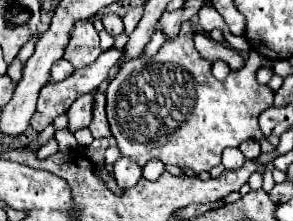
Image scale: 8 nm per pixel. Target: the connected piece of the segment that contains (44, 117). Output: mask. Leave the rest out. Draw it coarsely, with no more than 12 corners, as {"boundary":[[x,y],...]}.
{"boundary":[[103,52],[63,82],[47,82],[31,126],[41,132],[103,80],[121,60]]}

